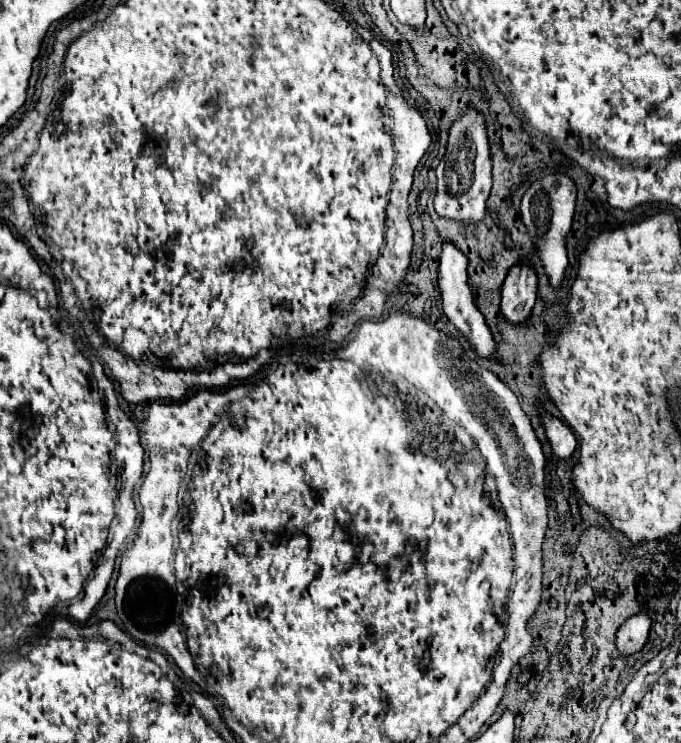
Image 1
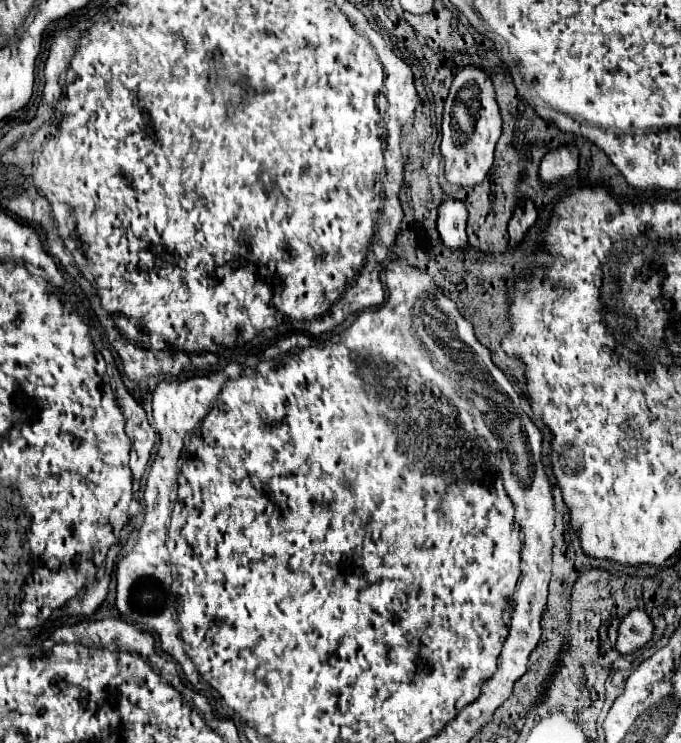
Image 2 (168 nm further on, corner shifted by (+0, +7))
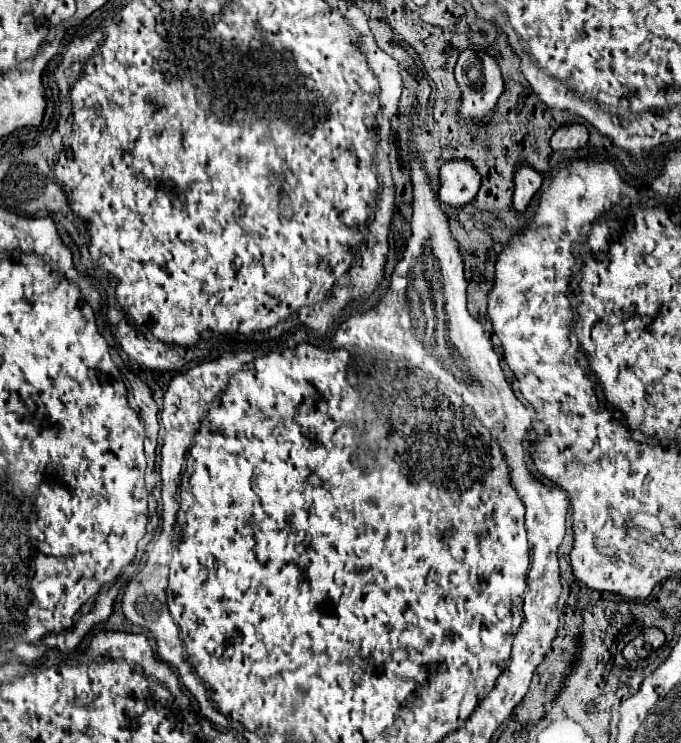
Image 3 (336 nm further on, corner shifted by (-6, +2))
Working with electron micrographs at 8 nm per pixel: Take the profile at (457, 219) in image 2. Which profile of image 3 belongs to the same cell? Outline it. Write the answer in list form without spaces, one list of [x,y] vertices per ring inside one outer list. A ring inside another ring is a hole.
[[[449,161],[439,171],[439,183],[439,201],[447,207],[461,209],[475,199],[481,175],[469,161]]]

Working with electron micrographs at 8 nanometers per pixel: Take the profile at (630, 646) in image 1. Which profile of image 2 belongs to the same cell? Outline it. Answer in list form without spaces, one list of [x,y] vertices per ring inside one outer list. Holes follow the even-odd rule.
[[[643,610],[629,612],[621,626],[617,636],[617,650],[621,654],[631,654],[637,648],[643,648],[653,636],[653,622]]]

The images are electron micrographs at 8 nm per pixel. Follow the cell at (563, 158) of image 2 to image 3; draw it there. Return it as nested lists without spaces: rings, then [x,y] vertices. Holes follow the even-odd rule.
[[[583,125],[561,127],[551,137],[553,151],[577,151],[587,145],[587,129]]]

